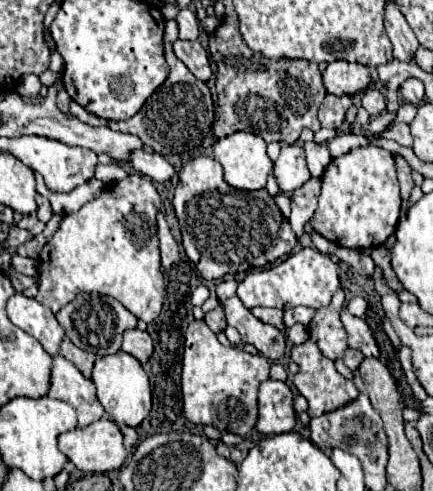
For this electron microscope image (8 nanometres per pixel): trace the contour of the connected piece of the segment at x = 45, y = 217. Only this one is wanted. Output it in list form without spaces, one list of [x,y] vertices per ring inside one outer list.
[[[36,195],[36,203],[38,203],[38,219],[48,223],[52,219],[52,215],[54,215],[52,207],[50,207],[50,201],[46,197],[42,197],[42,195]]]

